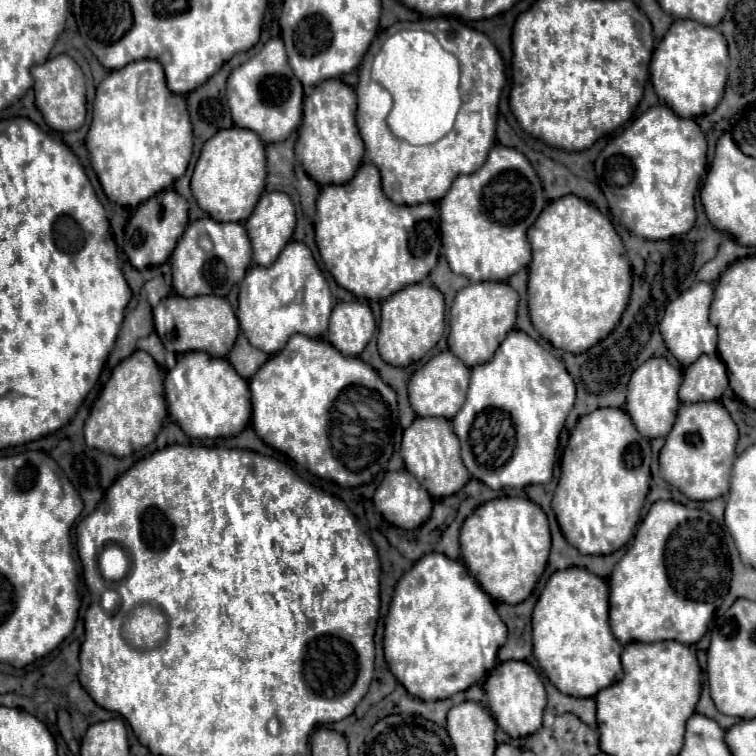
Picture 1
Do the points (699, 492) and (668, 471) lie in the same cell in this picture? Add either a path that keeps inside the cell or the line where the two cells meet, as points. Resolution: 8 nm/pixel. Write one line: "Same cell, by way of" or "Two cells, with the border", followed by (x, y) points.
Same cell, by way of (682, 484)

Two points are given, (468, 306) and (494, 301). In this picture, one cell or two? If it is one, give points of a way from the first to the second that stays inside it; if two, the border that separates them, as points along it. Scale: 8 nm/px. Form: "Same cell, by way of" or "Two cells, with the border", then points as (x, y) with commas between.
Same cell, by way of (481, 309)

